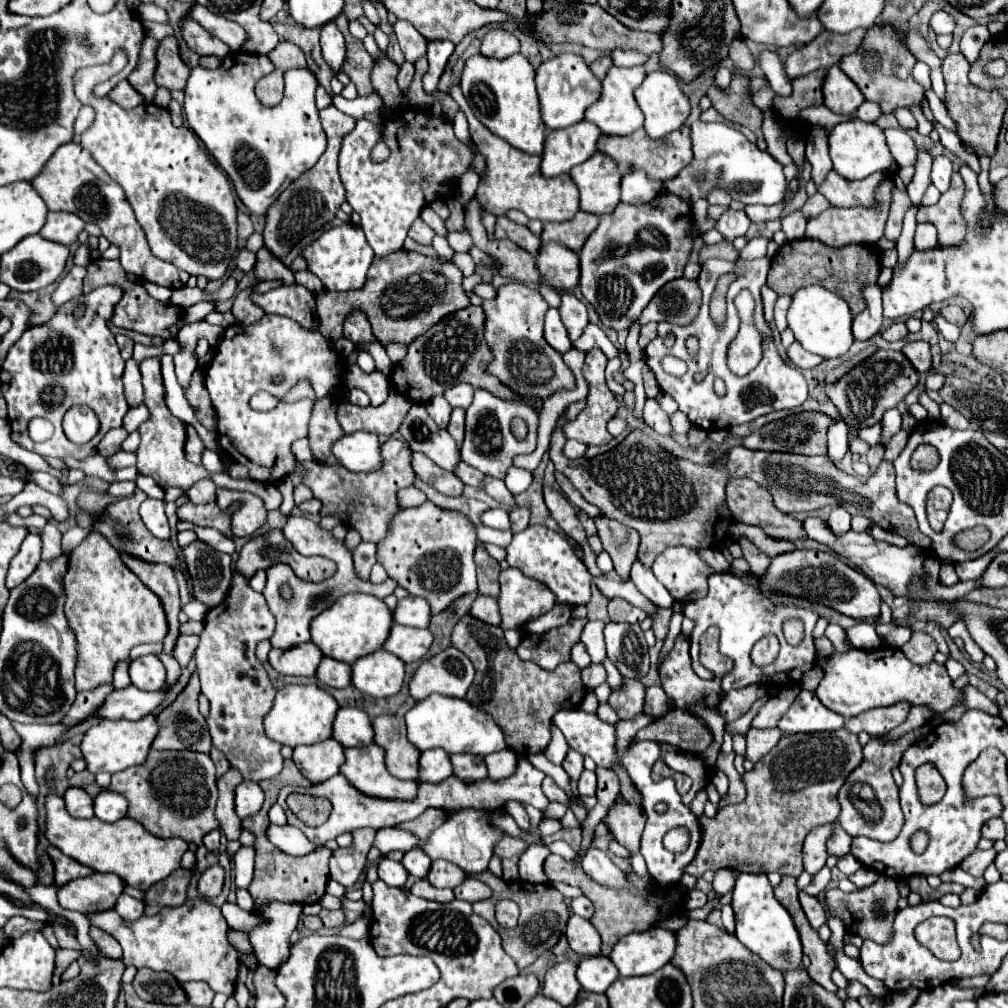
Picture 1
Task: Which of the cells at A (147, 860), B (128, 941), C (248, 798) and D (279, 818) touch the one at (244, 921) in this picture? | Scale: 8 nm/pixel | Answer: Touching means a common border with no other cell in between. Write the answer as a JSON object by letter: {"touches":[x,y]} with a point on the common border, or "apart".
{"A":"apart","B":{"touches":[224,918]},"C":"apart","D":"apart"}

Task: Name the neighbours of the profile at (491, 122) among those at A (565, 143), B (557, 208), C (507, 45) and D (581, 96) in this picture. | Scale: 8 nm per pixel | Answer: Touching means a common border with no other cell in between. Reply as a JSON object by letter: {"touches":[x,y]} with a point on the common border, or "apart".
{"A":{"touches":[543,142]},"B":{"touches":[487,127]},"C":{"touches":[497,57]},"D":{"touches":[538,101]}}

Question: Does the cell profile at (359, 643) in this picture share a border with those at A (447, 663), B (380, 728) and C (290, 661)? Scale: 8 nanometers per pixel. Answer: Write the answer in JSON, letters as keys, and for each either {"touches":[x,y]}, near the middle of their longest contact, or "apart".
{"A":"apart","B":"apart","C":{"touches":[317,647]}}

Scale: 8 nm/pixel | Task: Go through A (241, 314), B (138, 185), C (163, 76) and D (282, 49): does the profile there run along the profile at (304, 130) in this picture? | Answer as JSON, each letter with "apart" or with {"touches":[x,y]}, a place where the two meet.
{"A":"apart","B":{"touches":[212,157]},"C":{"touches":[187,79]},"D":{"touches":[271,61]}}

